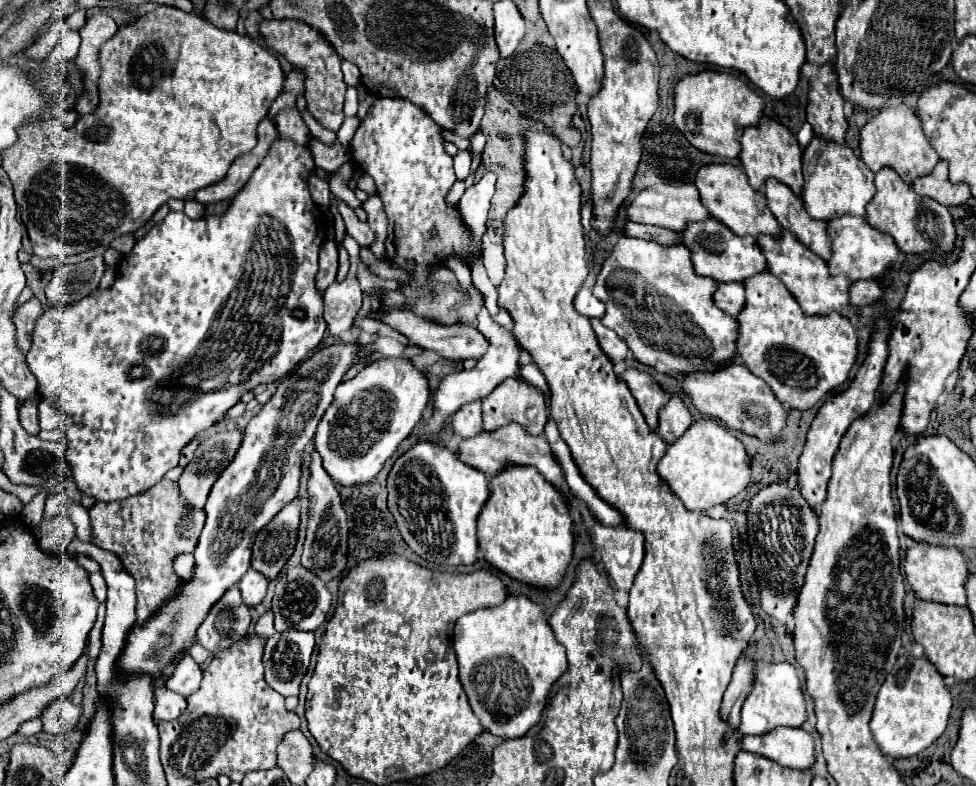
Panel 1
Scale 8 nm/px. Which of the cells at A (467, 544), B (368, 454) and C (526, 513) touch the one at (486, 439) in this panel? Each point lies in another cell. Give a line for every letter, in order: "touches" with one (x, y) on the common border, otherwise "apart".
A: touches (471, 466)
B: apart
C: touches (538, 472)

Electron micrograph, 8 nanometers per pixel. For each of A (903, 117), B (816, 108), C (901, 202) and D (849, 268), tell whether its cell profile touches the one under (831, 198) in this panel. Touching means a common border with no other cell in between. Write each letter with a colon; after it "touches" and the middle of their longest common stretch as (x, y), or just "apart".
A: touches (865, 165)
B: touches (828, 139)
C: touches (873, 194)
D: touches (845, 214)

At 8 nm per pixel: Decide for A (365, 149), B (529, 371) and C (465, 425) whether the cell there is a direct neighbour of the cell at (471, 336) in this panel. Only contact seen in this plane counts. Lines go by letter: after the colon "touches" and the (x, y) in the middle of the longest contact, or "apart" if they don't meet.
A: touches (424, 319)
B: apart
C: apart

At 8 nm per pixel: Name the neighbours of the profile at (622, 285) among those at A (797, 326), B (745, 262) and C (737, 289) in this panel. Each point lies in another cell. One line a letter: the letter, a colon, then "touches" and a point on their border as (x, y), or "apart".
A: touches (735, 338)
B: touches (692, 265)
C: touches (719, 306)

